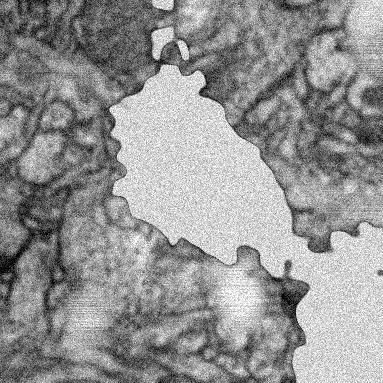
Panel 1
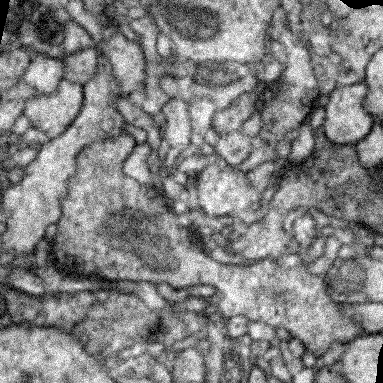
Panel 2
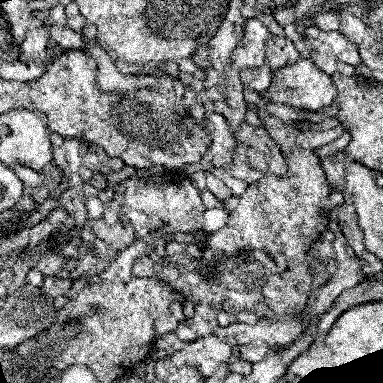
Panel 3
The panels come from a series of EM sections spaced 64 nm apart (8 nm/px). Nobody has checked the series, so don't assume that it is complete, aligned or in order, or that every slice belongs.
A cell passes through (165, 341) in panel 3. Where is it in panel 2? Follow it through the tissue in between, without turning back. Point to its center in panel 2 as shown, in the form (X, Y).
(227, 363)

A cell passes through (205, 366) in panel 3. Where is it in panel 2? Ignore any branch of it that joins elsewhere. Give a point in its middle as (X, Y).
(190, 364)

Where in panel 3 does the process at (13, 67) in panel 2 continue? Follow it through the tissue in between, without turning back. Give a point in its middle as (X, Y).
(326, 20)

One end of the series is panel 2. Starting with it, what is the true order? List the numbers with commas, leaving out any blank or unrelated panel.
2, 1, 3

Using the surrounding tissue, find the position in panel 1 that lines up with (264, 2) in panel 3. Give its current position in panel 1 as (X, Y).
(51, 65)

